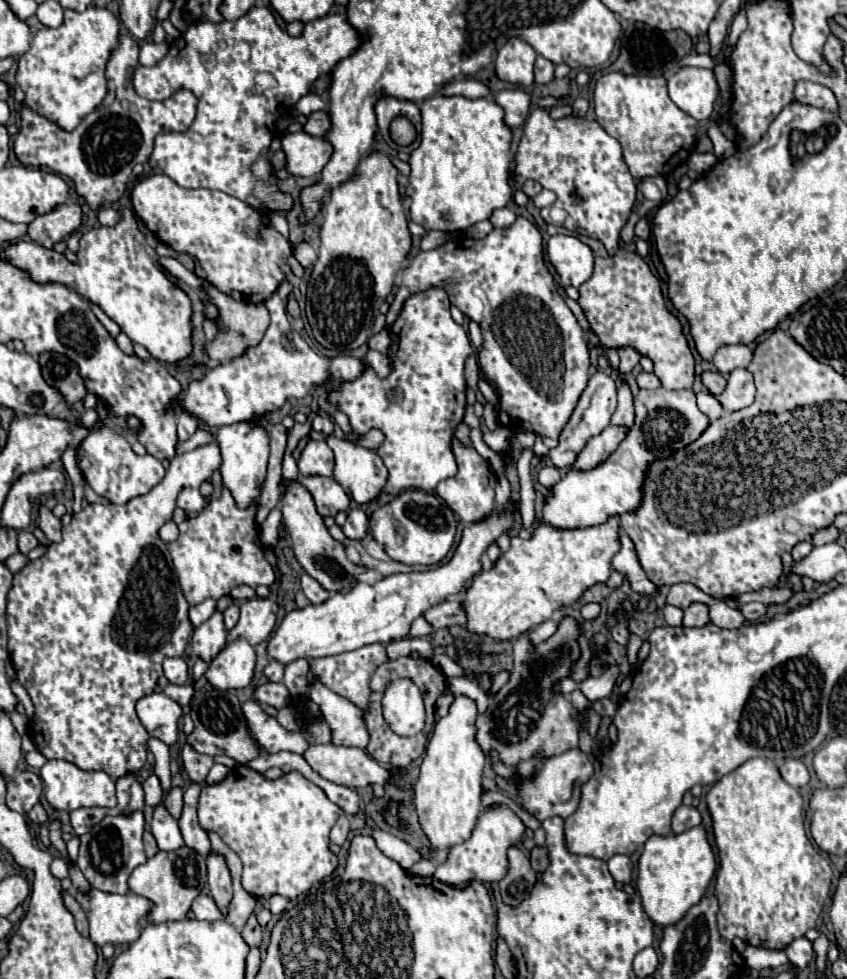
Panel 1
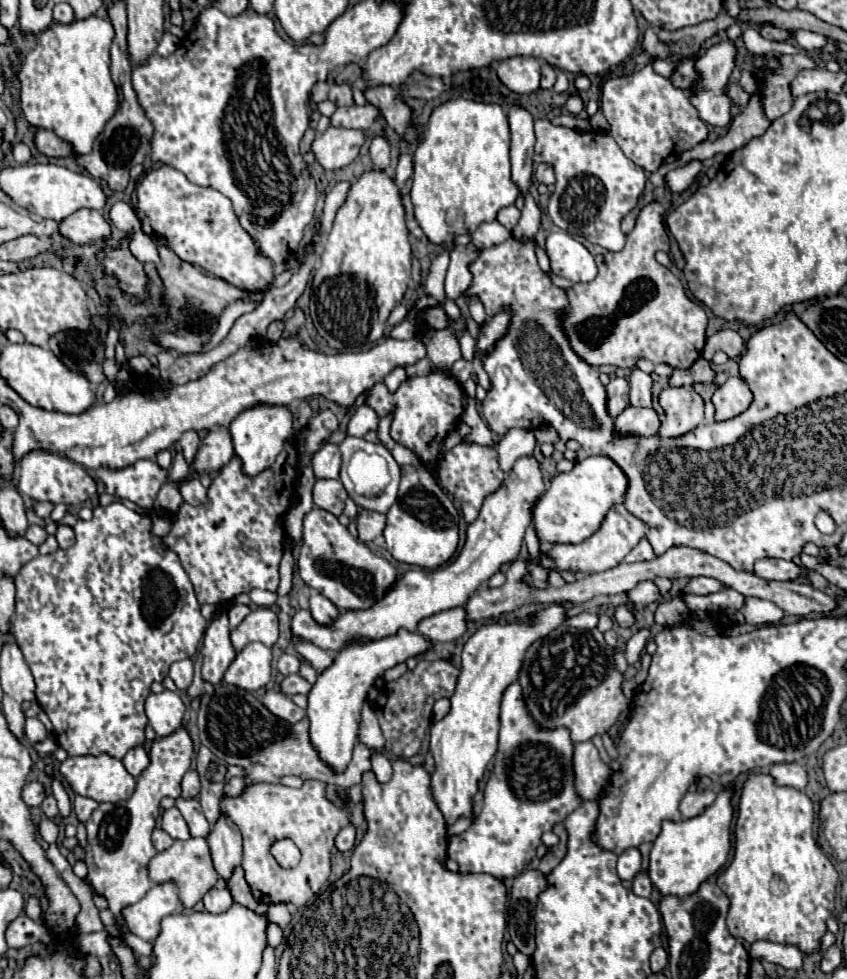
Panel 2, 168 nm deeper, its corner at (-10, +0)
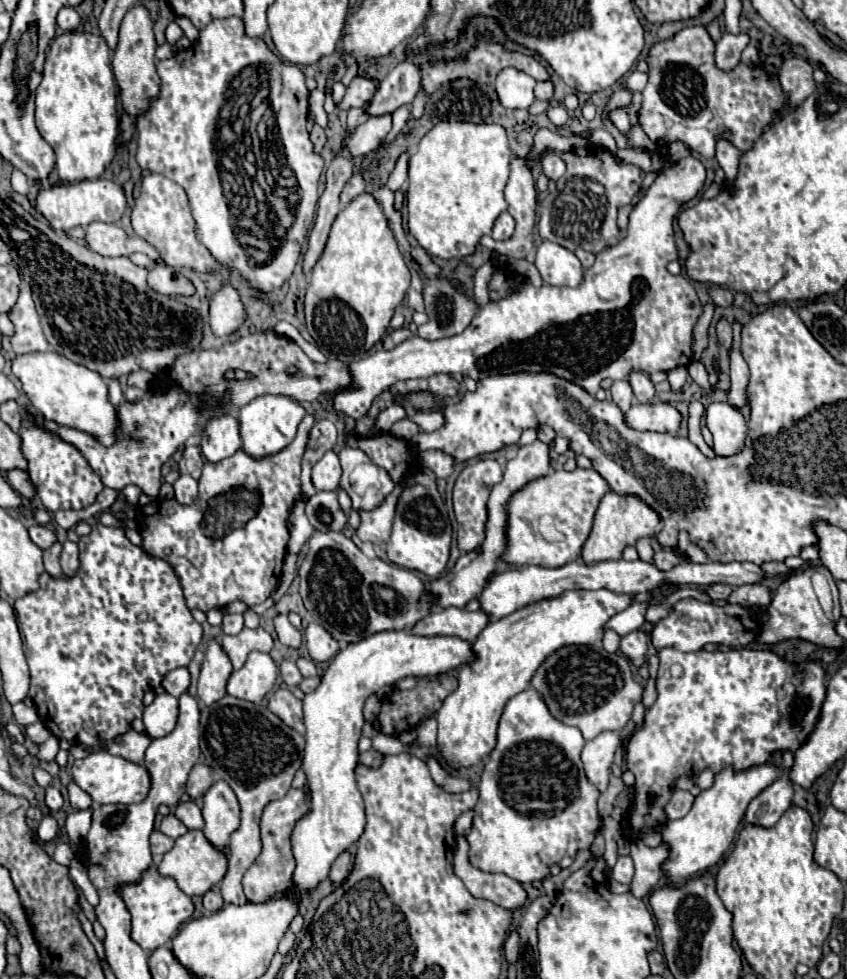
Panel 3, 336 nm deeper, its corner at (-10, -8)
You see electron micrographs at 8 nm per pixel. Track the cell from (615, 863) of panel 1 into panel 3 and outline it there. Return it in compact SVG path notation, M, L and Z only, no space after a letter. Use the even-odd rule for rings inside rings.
M628 855L626 857L618 857L618 863L612 869L612 879L618 881L618 883L630 885L632 877L634 877L634 863L632 863L632 859Z

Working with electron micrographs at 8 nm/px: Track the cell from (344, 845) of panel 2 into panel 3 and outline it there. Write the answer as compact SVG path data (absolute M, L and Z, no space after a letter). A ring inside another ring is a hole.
M344 851L344 853L334 861L334 865L332 865L332 869L330 869L330 881L332 881L334 885L342 885L342 883L346 881L346 877L348 877L348 869L350 869L350 855L348 855L348 851Z

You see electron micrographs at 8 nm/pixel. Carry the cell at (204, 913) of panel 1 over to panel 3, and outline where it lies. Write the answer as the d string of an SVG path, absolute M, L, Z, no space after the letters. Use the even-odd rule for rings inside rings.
M208 891L204 895L204 909L210 911L210 913L216 913L224 907L224 901L222 901L222 895L216 893L216 891Z

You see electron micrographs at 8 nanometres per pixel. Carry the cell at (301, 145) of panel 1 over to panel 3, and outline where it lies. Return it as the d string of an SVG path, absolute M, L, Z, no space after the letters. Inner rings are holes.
M390 113L374 115L364 125L360 125L346 139L346 143L348 143L354 157L366 155L366 153L374 151L384 141L384 137L390 133L390 129L392 129L392 115Z

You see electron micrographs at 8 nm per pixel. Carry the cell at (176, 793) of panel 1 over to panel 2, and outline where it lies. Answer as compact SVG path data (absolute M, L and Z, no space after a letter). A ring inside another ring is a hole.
M188 771L182 779L182 797L192 799L192 797L198 797L198 793L200 793L198 775L196 775L196 771Z

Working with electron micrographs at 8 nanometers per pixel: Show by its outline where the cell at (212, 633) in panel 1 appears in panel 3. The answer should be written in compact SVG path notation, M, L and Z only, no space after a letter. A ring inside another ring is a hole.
M214 639L208 645L206 659L198 677L198 699L204 705L212 705L226 695L226 683L232 673L232 663L228 655L224 655L220 643Z

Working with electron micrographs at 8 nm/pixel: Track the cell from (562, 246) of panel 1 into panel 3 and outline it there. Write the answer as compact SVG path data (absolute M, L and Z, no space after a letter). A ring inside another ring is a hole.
M542 241L538 245L534 265L540 271L542 281L548 285L576 287L580 285L580 279L584 275L584 269L578 257L572 251L552 241Z

